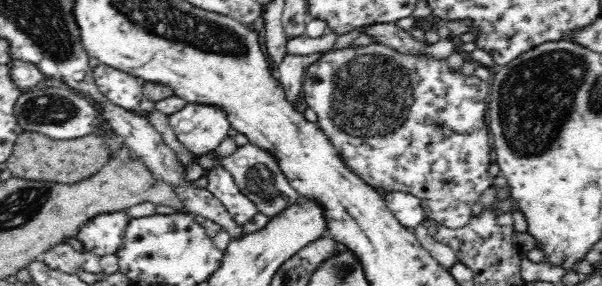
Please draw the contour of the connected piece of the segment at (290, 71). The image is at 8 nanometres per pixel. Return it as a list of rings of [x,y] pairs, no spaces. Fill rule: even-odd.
[[[295,53],[285,54],[285,57],[283,57],[284,60],[281,63],[278,63],[277,67],[275,68],[279,82],[284,86],[285,96],[290,103],[294,103],[294,107],[295,102],[297,102],[299,94],[302,91],[305,69],[307,69],[307,67],[309,67],[312,63],[315,63],[321,54],[322,53],[310,53],[302,56]]]

